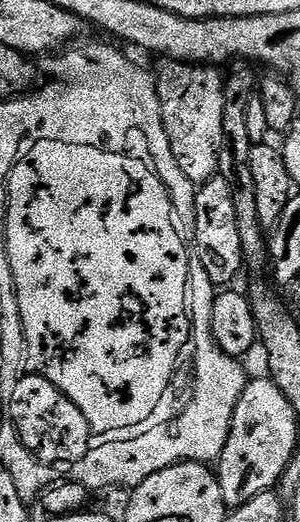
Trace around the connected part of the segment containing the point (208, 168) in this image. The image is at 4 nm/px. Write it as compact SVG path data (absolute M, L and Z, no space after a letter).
M178 61L164 62L164 67L157 71L159 84L159 104L161 117L165 125L165 133L169 133L169 145L173 145L173 157L177 157L177 165L185 172L185 177L197 185L208 183L219 173L219 158L225 133L225 82L222 74L218 75L216 68L202 63L181 63Z

